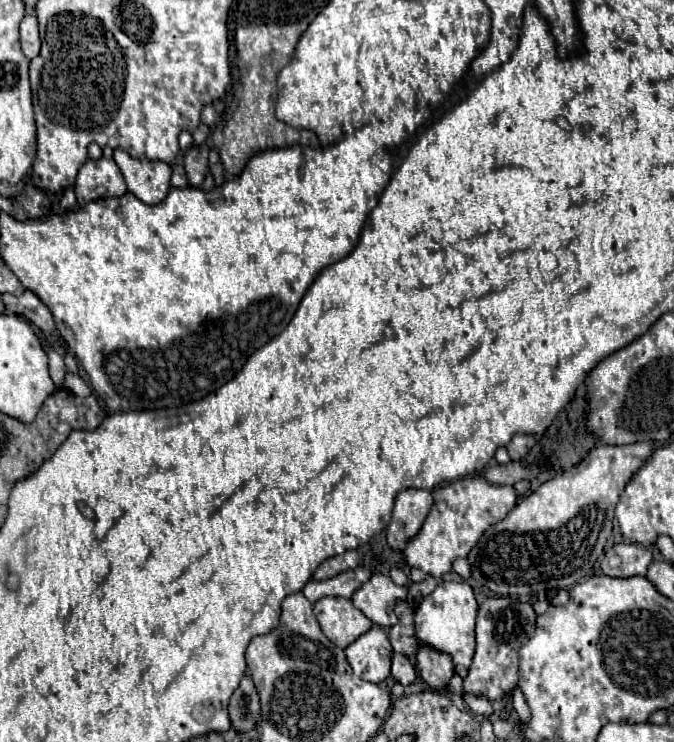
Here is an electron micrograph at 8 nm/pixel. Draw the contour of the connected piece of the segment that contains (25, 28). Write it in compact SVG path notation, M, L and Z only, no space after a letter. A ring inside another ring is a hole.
M26 14L20 24L20 42L26 58L36 58L40 54L40 36L38 36L38 20L32 14Z

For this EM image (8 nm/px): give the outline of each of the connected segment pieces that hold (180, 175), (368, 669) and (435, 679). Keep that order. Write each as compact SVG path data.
M172 166L172 186L178 186L178 188L186 188L188 186L188 178L186 178L184 166Z
M372 626L356 642L352 642L344 652L354 674L364 678L366 682L380 684L388 678L392 646L386 634L378 626Z
M422 646L416 654L416 664L418 664L420 678L430 686L430 690L448 688L448 682L454 674L454 664L452 664L450 656L436 652L428 646Z

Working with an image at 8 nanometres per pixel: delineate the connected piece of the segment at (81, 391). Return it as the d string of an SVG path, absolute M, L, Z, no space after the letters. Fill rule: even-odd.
M66 374L64 388L68 388L70 392L74 392L76 396L90 396L92 394L90 388L88 388L88 384L78 374Z

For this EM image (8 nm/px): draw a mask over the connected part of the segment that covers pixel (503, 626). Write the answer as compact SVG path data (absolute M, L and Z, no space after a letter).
M488 598L480 610L476 620L476 654L464 680L464 690L472 696L482 696L490 702L502 700L508 692L518 686L518 650L522 642L536 630L536 612L532 604L518 602L510 598Z

